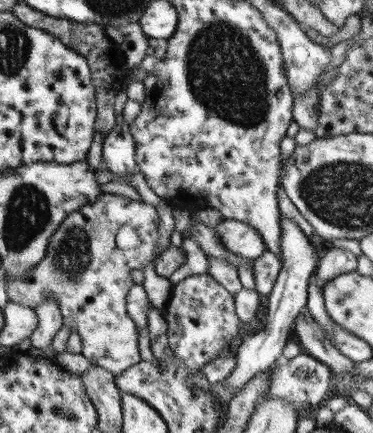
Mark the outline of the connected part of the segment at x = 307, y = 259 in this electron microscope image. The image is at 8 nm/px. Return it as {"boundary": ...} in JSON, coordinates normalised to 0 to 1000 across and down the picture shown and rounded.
{"boundary":[[[753,499],[748,529],[753,617],[727,672],[716,679],[718,707],[713,707],[702,760],[668,778],[657,778],[633,797],[625,811],[633,831],[627,855],[592,880],[601,889],[617,894],[622,908],[638,908],[660,889],[660,882],[676,875],[676,868],[686,868],[718,852],[740,829],[756,822],[753,808],[759,799],[783,781],[783,753],[794,727],[810,711],[818,711],[828,633],[847,624],[850,605],[858,596],[853,591],[869,582],[869,570],[863,575],[845,573],[804,527],[794,522],[794,515],[777,506]]]}

